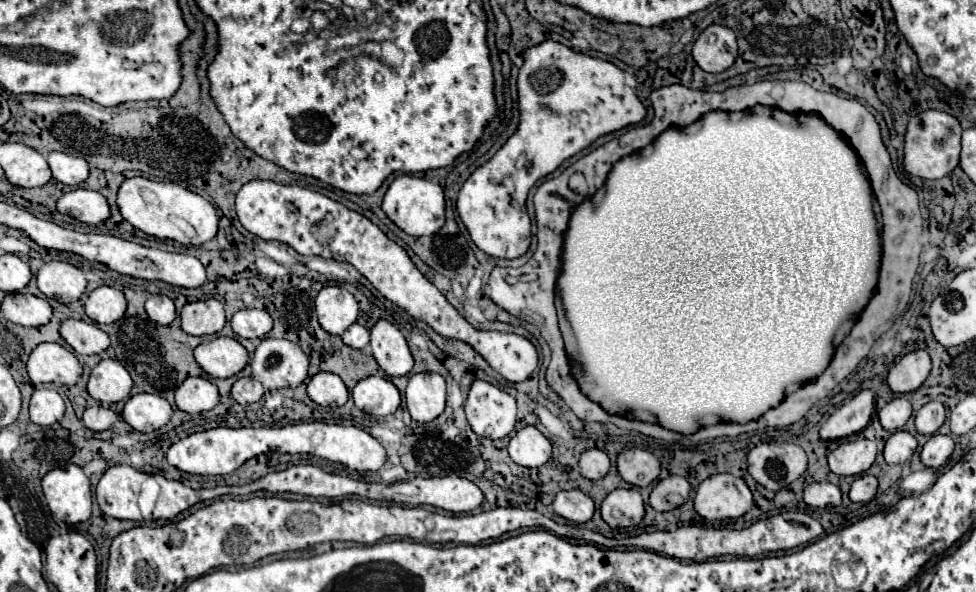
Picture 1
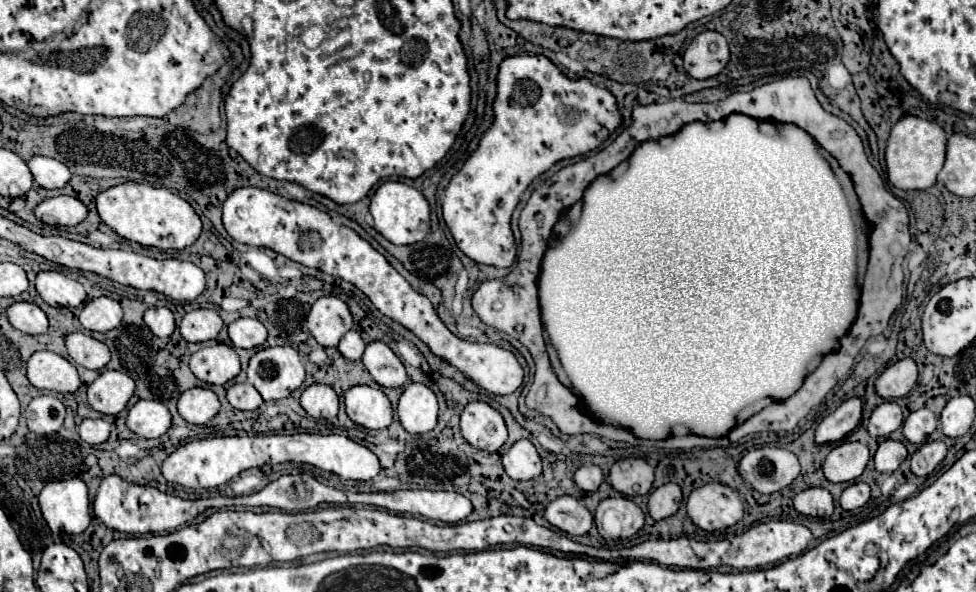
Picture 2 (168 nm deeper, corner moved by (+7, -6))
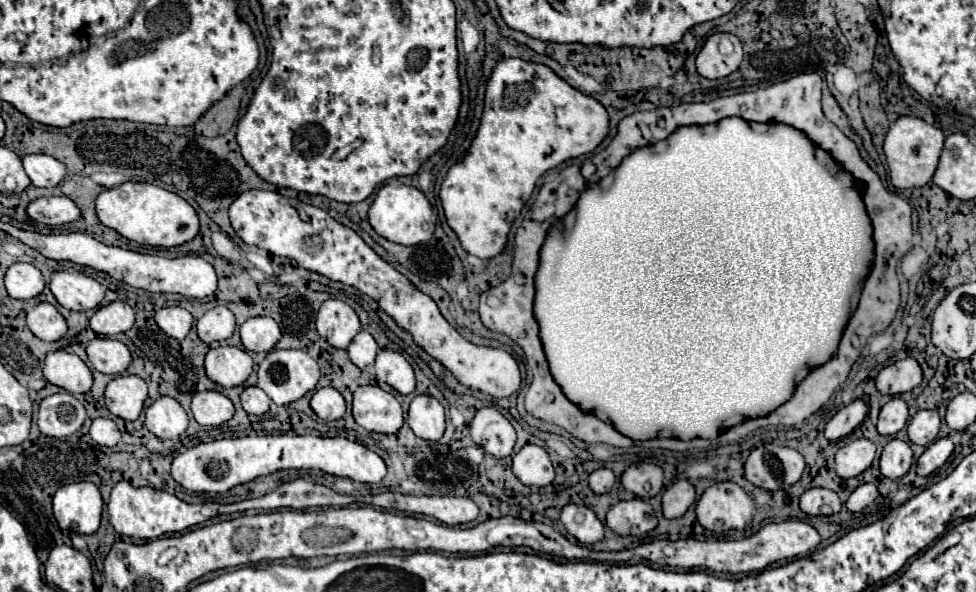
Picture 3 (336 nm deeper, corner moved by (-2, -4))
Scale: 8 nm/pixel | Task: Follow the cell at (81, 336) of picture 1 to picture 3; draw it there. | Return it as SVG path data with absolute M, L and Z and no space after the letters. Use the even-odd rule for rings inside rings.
M100 337L100 339L90 341L86 351L88 351L90 363L100 373L122 375L132 363L132 353L128 351L128 347L122 341Z

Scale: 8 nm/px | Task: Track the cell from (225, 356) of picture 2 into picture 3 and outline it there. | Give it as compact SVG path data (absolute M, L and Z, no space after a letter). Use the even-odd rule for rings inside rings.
M220 345L206 353L206 375L222 387L242 385L250 377L252 367L252 357L238 347Z

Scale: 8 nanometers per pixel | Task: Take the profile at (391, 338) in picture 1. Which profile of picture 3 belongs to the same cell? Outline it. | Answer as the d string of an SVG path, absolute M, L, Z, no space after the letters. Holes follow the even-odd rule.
M382 349L374 363L376 377L382 383L388 383L402 395L410 395L416 389L416 379L410 363L396 351Z

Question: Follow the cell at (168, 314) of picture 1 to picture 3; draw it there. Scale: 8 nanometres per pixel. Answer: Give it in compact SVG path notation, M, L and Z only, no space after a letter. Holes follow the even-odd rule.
M176 305L174 307L164 307L156 313L156 323L166 335L180 341L188 335L188 331L192 327L192 315L186 309L176 307Z

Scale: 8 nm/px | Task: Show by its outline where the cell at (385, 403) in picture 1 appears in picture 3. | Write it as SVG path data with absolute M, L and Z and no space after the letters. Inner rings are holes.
M362 385L354 391L352 411L356 423L374 433L398 433L404 423L396 397L376 385Z

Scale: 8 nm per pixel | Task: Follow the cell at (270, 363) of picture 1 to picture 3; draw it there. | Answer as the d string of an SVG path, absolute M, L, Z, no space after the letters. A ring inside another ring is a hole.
M274 349L266 355L266 359L258 367L258 387L276 403L276 405L288 405L300 397L304 397L308 391L316 387L320 379L320 367L318 363L300 349Z

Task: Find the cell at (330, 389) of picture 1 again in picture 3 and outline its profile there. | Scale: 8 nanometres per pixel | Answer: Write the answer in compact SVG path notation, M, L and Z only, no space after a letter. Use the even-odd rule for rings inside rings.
M324 387L324 389L318 389L312 399L310 399L310 405L314 409L314 413L324 419L324 421L336 421L344 415L346 411L346 403L344 403L344 397L336 391L336 389L330 389L330 387Z

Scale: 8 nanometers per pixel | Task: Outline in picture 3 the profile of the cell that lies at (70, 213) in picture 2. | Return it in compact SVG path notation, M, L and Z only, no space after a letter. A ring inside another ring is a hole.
M60 195L60 197L40 197L40 199L34 199L32 203L28 203L26 215L36 223L56 227L56 225L62 225L62 223L76 221L80 217L80 209L76 207L76 203L72 199L68 199L64 195Z

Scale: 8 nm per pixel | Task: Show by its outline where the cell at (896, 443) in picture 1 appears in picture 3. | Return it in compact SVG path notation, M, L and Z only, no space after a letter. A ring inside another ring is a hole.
M892 439L880 455L880 473L888 479L898 479L908 473L912 465L912 451L906 441Z

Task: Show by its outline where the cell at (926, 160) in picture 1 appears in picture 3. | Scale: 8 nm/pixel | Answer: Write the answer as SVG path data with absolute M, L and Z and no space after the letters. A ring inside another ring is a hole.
M898 117L884 139L884 155L890 169L890 181L896 189L924 187L932 181L932 175L938 167L938 157L944 145L944 135L940 129L924 123L918 117Z

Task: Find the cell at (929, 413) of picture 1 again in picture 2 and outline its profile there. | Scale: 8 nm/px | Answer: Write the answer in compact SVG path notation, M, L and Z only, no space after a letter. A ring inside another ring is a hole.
M917 409L917 411L913 411L905 419L905 423L903 423L903 435L905 435L907 441L921 445L935 431L935 427L937 427L935 413L929 411L929 409Z

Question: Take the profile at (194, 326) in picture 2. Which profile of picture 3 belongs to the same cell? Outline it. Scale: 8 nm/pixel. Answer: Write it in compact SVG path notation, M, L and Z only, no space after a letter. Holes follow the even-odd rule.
M214 307L214 309L206 311L196 323L198 337L204 343L224 341L224 339L232 337L234 329L236 329L236 319L228 307Z

